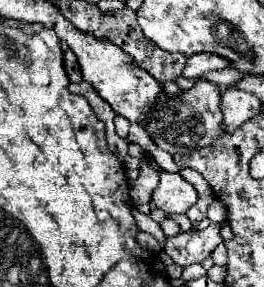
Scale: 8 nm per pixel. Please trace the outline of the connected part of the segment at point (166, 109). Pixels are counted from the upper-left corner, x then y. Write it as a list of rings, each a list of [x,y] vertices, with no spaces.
[[[196,80],[192,88],[182,90],[180,94],[158,96],[154,110],[146,116],[142,124],[150,138],[170,154],[186,154],[210,144],[222,130],[222,112],[220,112],[220,86],[208,80]]]

